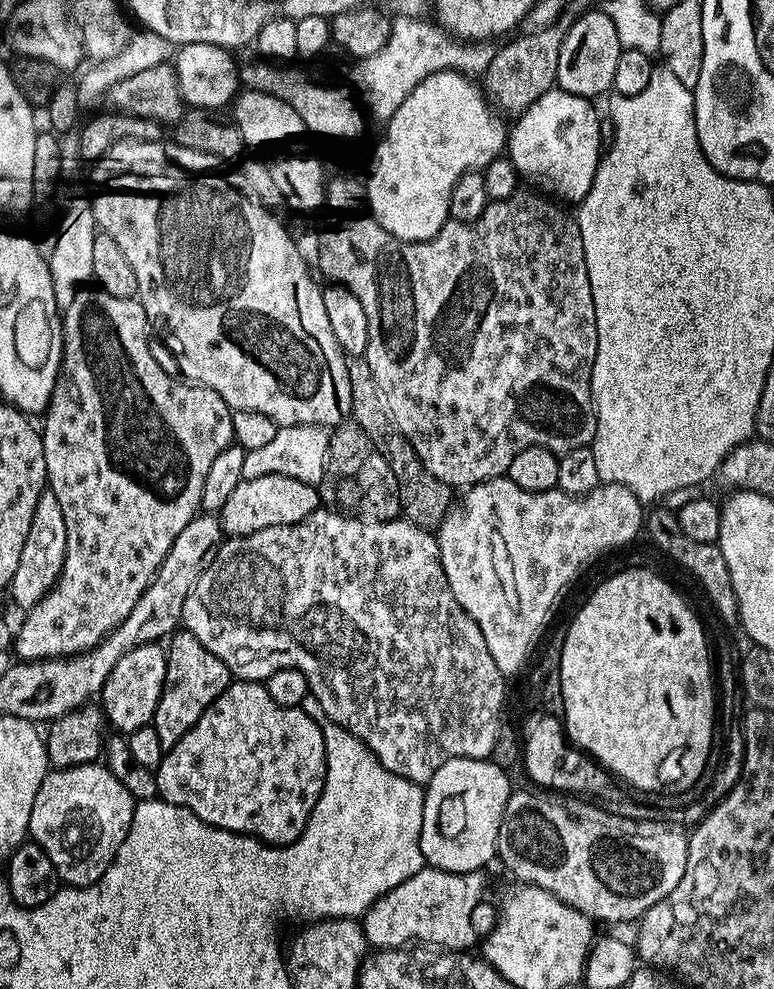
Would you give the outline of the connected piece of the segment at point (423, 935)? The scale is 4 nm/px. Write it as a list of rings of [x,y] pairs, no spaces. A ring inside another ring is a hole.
[[[426,866],[406,882],[375,900],[362,917],[364,937],[376,950],[400,950],[413,942],[440,944],[444,950],[468,950],[476,940],[476,907],[488,892],[484,870],[451,870]]]

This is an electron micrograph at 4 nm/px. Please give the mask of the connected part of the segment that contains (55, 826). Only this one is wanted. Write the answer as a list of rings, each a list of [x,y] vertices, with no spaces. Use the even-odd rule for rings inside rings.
[[[103,763],[57,768],[49,771],[42,786],[38,786],[34,810],[30,810],[28,836],[54,862],[57,881],[85,888],[106,874],[106,866],[110,866],[130,830],[136,806],[130,790]]]

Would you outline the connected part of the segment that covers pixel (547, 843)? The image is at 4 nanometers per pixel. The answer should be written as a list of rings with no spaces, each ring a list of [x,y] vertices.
[[[514,790],[508,795],[506,810],[502,810],[502,822],[498,826],[498,842],[494,847],[499,863],[504,863],[519,883],[532,884],[554,894],[566,902],[566,906],[586,914],[594,922],[639,921],[650,906],[666,898],[666,894],[682,882],[682,874],[686,874],[689,833],[676,826],[656,826],[649,830],[636,822],[603,819],[579,820],[574,813],[544,796]]]

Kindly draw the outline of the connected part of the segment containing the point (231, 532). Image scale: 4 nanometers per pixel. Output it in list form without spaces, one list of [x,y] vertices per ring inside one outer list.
[[[266,474],[262,478],[243,479],[234,486],[226,506],[218,514],[225,537],[249,536],[270,526],[297,524],[321,507],[317,485],[298,482],[298,478],[286,478],[282,474]]]

